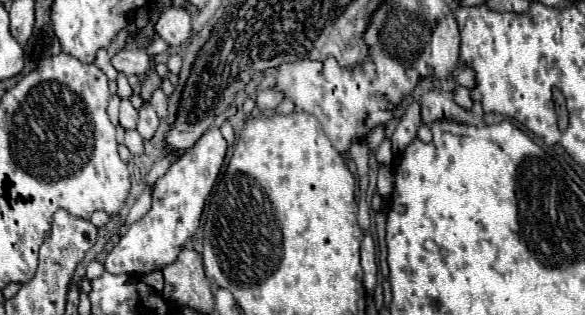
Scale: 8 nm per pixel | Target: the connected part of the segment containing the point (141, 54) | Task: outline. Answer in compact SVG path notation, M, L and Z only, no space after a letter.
M133 48L133 50L121 50L111 58L117 72L123 72L127 76L137 74L143 76L153 66L153 56L145 48Z

